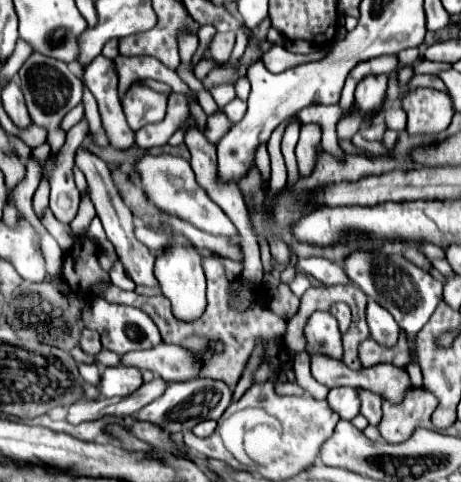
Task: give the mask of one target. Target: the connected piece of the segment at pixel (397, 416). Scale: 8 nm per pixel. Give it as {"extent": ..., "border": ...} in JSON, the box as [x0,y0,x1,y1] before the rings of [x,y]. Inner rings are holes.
{"extent":[378,389,437,443],"border":[[[411,389],[401,405],[382,401],[383,418],[378,430],[387,443],[403,443],[417,427],[433,429],[431,413],[437,397],[425,389]]]}

